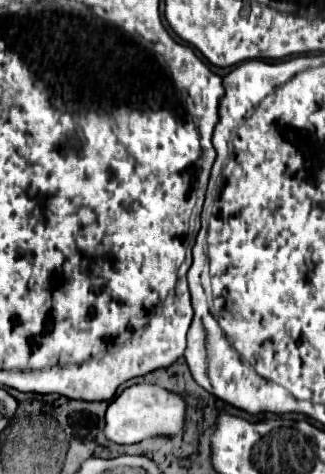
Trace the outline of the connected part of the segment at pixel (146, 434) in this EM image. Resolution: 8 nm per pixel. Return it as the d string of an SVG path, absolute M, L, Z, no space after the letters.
M153 384L129 386L117 398L113 398L107 408L105 436L115 444L137 444L153 436L165 436L165 438L179 436L183 434L185 428L185 408L187 404L181 394L163 390L161 386Z

